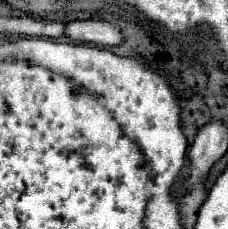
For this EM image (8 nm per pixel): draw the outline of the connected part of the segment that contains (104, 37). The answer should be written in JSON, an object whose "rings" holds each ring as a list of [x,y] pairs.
{"rings":[[[88,19],[88,21],[72,21],[66,27],[66,35],[82,41],[82,43],[92,43],[98,47],[114,47],[124,41],[120,27],[100,21],[100,19]]]}

